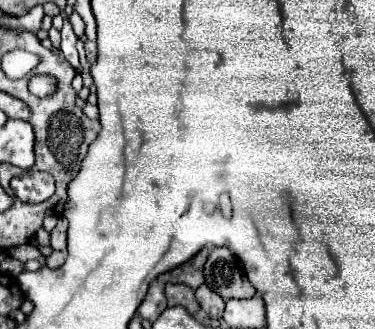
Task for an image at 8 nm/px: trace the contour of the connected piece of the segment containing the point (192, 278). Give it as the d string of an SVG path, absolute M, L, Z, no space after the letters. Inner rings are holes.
M204 247L202 251L198 251L190 261L186 261L184 265L164 273L158 277L158 281L162 283L182 283L182 285L188 285L192 287L194 291L204 283L204 275L202 275L202 269L204 269L204 263L208 259L208 249Z

